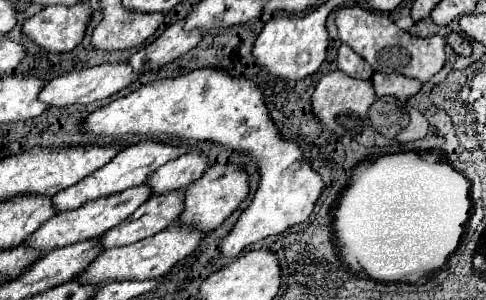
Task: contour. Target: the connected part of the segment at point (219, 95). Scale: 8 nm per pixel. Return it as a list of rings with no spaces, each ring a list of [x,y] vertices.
[[[210,67],[192,71],[184,77],[160,79],[154,85],[144,85],[138,91],[90,113],[82,121],[80,131],[94,135],[100,145],[112,145],[112,141],[130,137],[154,137],[160,141],[178,137],[190,143],[208,141],[252,159],[260,171],[258,189],[232,231],[222,237],[220,253],[224,257],[236,257],[248,245],[278,235],[292,225],[304,223],[324,187],[320,175],[304,159],[298,145],[284,141],[278,135],[260,89],[248,79],[234,79]]]

